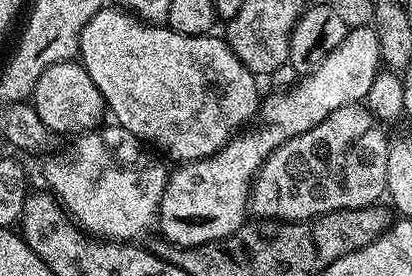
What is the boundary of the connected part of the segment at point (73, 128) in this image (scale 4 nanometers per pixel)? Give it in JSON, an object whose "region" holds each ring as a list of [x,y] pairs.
{"region":[[[77,60],[48,67],[48,71],[44,71],[36,83],[32,104],[36,115],[40,115],[42,122],[56,135],[88,133],[91,129],[99,128],[108,113],[104,95],[100,95],[100,87],[92,83],[92,75],[88,75],[86,68]]]}

